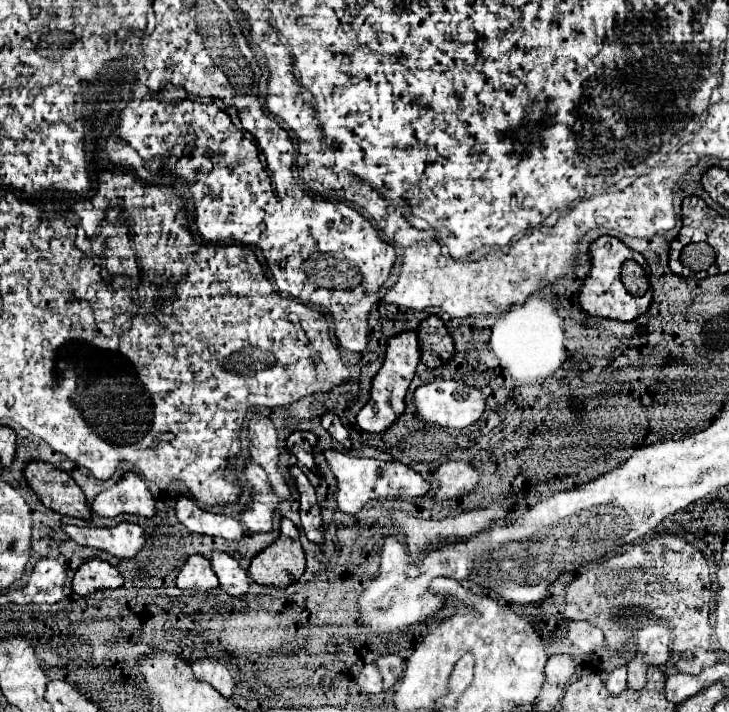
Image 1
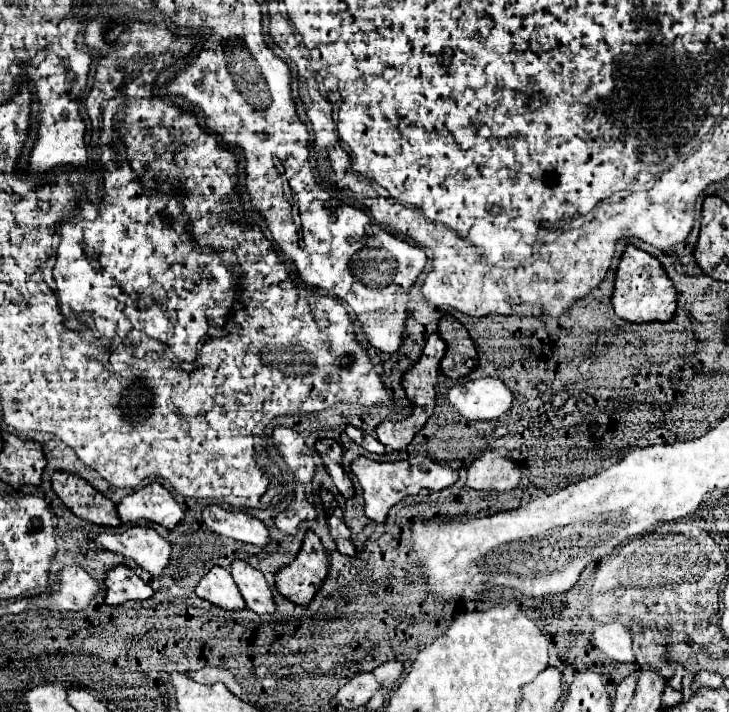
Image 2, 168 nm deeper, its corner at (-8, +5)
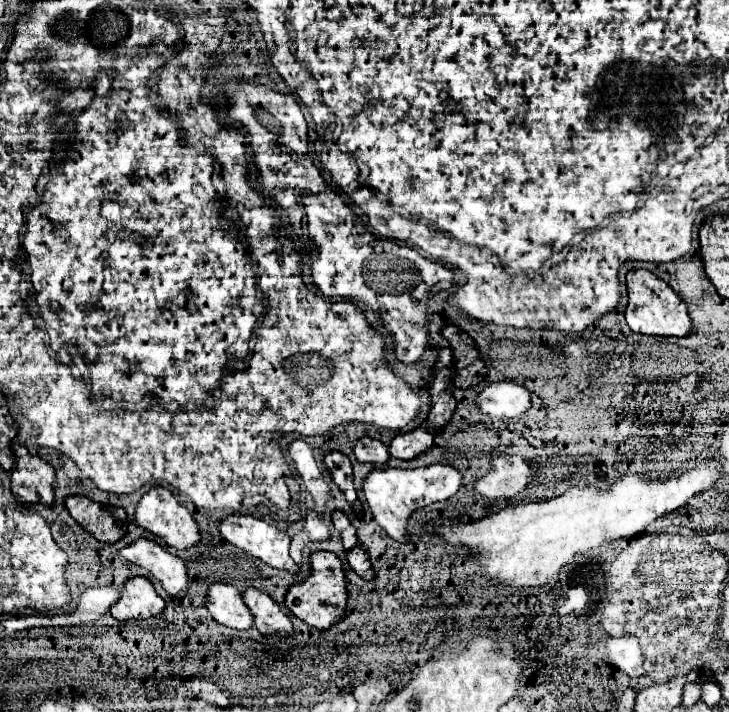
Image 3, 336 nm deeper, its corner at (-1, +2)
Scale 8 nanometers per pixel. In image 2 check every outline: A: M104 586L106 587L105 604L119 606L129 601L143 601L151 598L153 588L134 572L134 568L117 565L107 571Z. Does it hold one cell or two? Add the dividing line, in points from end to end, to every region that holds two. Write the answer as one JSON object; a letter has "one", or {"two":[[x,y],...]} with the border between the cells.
{"A":"one"}

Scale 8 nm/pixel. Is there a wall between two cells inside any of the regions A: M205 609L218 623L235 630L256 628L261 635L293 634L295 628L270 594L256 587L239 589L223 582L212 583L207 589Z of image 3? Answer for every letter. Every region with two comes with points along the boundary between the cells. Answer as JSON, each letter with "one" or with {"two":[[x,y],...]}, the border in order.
{"A":{"two":[[241,589],[241,597],[251,613],[253,627]]}}

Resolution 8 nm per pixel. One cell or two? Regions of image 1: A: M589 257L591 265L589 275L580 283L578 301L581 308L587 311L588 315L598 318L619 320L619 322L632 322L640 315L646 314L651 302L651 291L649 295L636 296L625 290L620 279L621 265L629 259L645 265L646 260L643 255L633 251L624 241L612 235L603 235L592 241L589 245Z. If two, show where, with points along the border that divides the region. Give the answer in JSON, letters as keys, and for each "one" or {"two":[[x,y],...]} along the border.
{"A":"one"}

